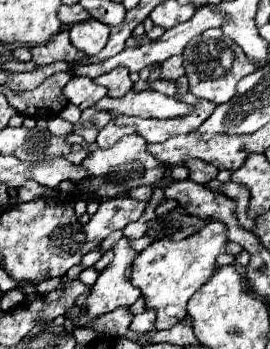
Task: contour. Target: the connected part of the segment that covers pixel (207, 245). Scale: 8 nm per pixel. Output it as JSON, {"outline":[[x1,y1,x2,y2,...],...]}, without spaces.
{"outline":[[211,220,205,228,185,240,161,238,155,240,149,248,145,248,133,262,131,282,141,288,141,294,147,298,147,308,157,310,155,328,165,330,177,324,187,316,189,298,213,276,217,270,217,256,225,252,227,244,227,228,219,220]]}

